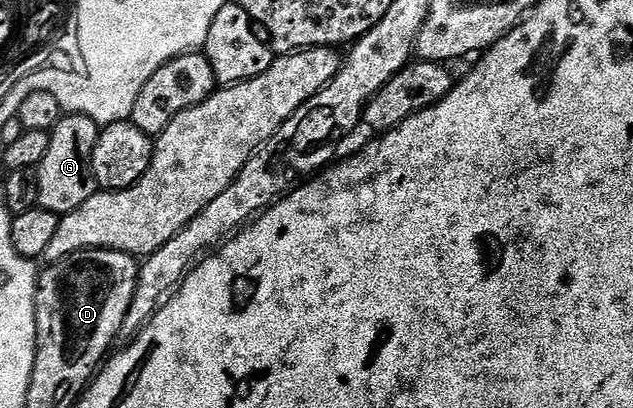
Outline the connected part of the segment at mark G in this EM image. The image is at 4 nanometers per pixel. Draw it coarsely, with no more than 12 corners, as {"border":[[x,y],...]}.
{"border":[[66,113],[36,170],[38,204],[71,213],[94,194],[100,126]]}

